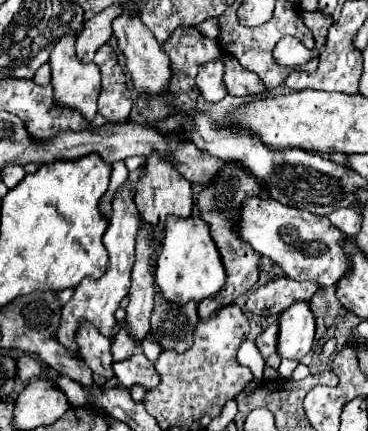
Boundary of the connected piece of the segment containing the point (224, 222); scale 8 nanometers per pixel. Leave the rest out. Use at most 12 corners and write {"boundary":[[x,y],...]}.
{"boundary":[[228,166],[198,196],[226,268],[224,288],[198,304],[200,320],[258,280],[258,254],[232,230],[260,186]]}

